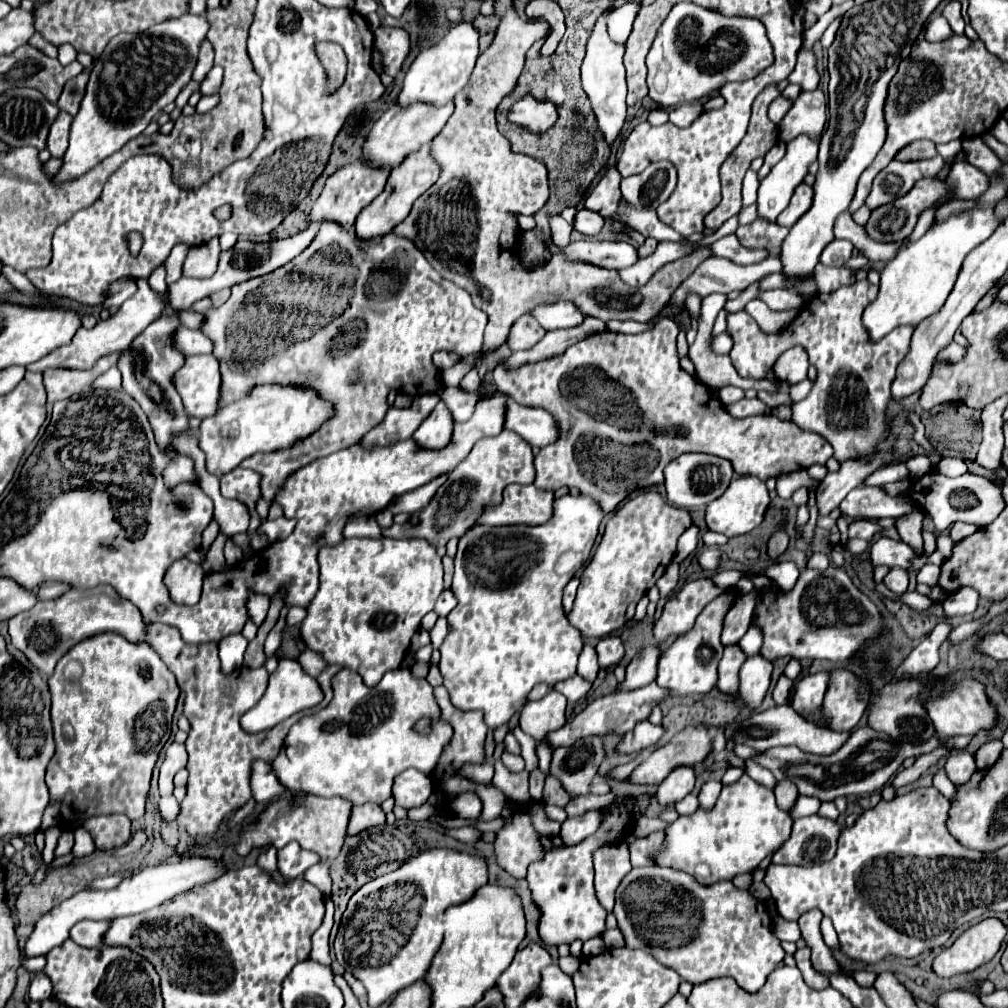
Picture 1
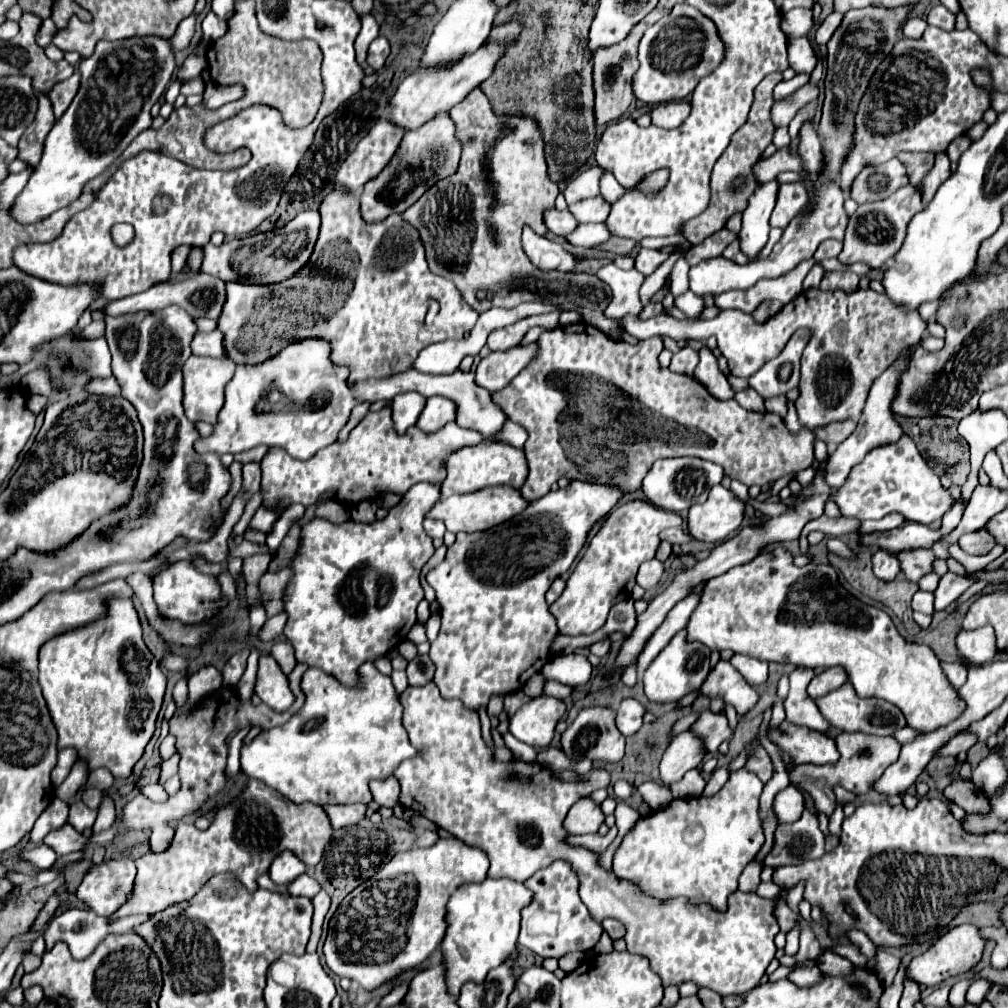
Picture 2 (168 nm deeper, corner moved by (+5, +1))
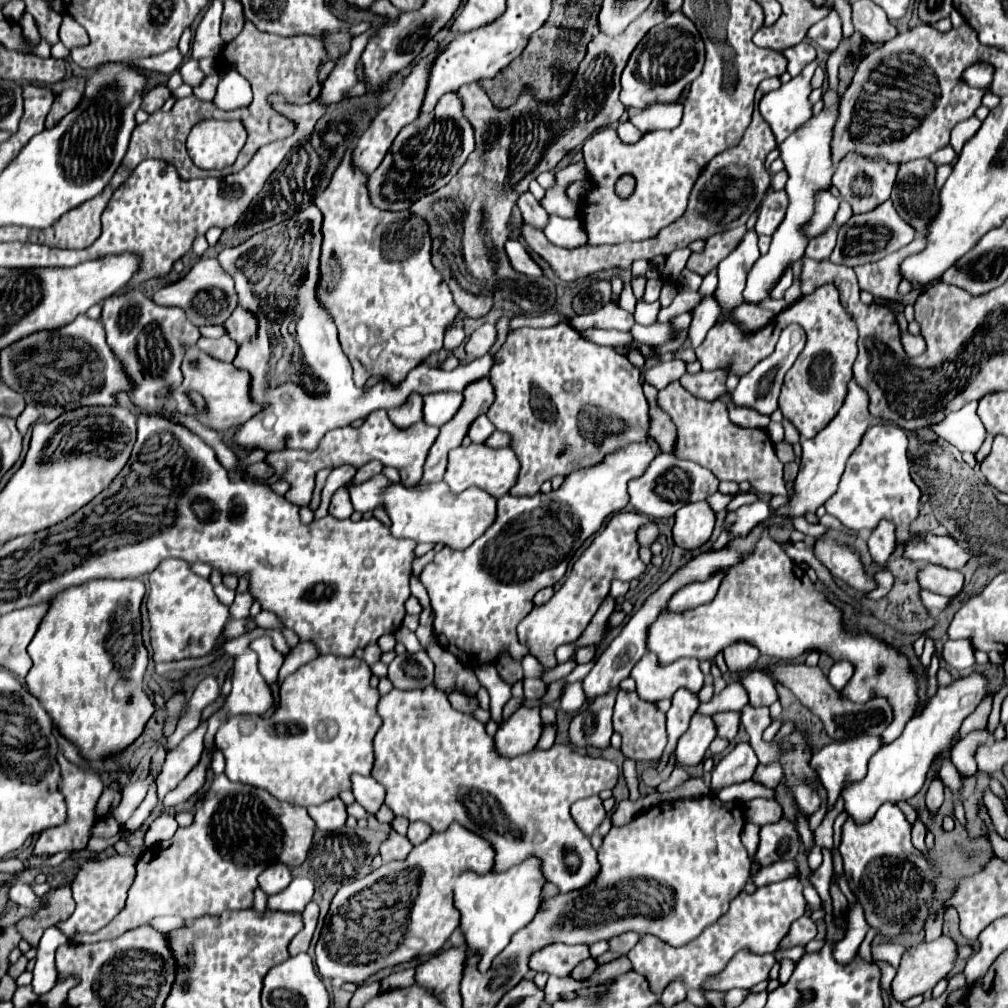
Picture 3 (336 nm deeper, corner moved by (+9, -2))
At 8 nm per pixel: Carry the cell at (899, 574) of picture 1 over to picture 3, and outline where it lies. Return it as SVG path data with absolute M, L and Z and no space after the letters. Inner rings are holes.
M882 521L882 525L878 525L870 539L868 539L868 549L872 559L884 567L886 561L892 557L894 549L896 549L896 537L894 537L894 525L890 525L890 521Z

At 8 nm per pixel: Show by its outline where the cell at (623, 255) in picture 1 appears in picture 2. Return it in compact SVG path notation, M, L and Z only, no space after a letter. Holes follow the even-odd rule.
M528 226L524 228L524 234L522 234L522 248L530 258L530 262L540 270L570 272L578 264L576 256L564 252L560 244L550 242L544 236L538 236Z

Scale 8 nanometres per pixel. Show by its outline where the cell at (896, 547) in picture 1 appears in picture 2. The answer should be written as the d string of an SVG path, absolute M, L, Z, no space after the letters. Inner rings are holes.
M904 550L900 554L896 554L900 564L902 564L902 572L910 582L920 582L922 576L934 572L932 564L936 560L932 550Z

